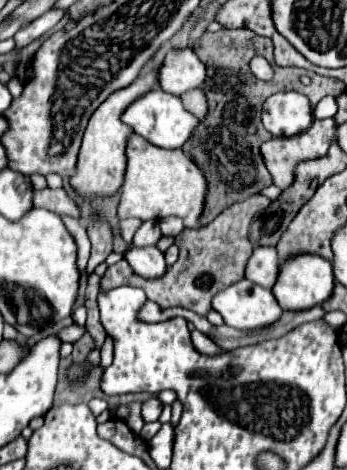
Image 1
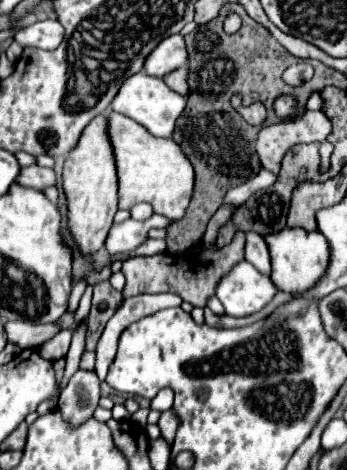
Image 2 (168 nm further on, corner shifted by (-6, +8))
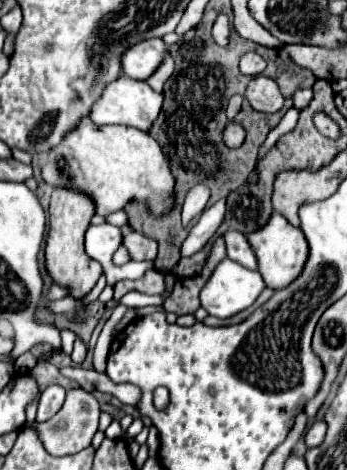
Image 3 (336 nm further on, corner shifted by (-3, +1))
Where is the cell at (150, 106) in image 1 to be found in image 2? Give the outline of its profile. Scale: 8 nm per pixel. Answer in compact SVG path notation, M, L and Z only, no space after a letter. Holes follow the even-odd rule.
M138 72L138 74L130 76L122 84L120 92L116 94L116 98L112 102L112 110L114 112L120 112L120 114L136 120L150 134L164 136L164 138L170 138L172 136L174 126L176 126L176 120L180 118L180 114L184 112L184 108L186 108L186 98L184 96L180 96L174 90L170 90L168 84L162 78L152 78L152 76L144 74L144 72Z

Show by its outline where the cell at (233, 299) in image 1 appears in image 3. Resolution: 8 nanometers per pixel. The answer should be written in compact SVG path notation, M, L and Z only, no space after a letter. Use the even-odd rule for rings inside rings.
M223 259L201 289L201 307L209 315L225 319L253 305L263 287L265 283L259 271L251 271L231 259Z

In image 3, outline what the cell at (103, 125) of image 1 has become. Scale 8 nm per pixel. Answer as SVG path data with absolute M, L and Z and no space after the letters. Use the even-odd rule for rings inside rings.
M53 189L49 205L49 229L45 237L45 269L47 275L57 285L65 287L73 299L83 299L103 273L101 265L93 261L83 247L83 237L93 215L95 203L87 195L73 189Z

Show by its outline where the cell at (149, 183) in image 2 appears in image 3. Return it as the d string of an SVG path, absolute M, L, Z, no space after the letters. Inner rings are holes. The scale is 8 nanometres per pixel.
M89 117L81 119L81 123L49 151L41 165L41 177L51 187L85 191L85 195L95 201L97 215L119 211L129 201L147 201L155 215L163 215L173 207L175 183L167 157L149 133L127 125L95 125Z

